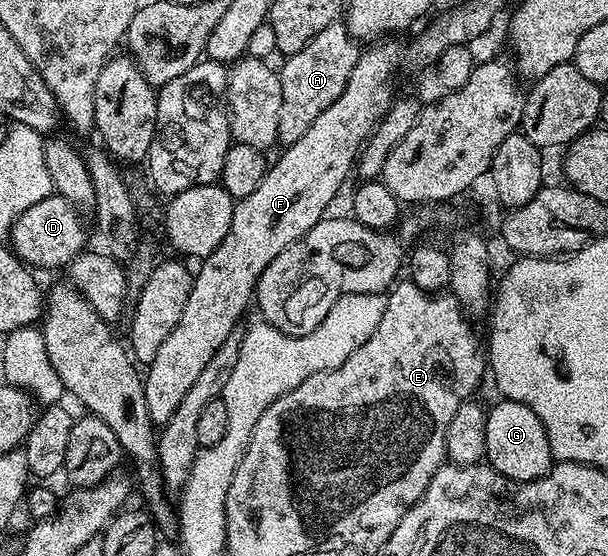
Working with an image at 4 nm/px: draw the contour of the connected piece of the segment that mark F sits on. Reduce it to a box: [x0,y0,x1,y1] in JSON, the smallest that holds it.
[143,39,402,427]

